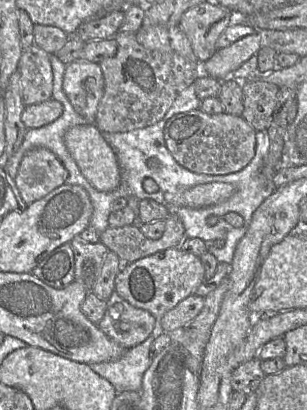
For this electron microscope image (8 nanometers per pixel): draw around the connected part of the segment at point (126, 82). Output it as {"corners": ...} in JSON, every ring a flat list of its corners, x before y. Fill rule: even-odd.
{"corners":[[118,32,114,36,117,52,99,63,104,77,104,92,98,104,94,125,101,132,121,133,141,129,157,123,168,111,178,94,200,75,202,63,191,63,176,53,151,50,136,40,135,34]]}

